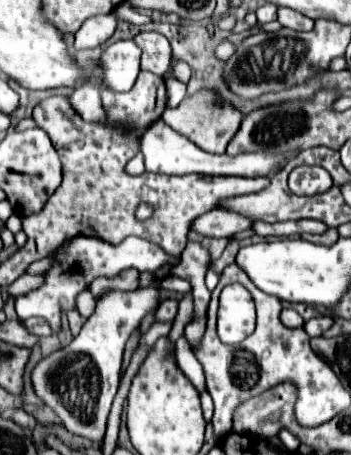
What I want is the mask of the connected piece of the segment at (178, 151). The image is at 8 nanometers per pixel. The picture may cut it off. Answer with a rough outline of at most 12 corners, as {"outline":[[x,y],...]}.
{"outline":[[162,119],[140,139],[146,171],[266,177],[282,155],[212,155]]}

